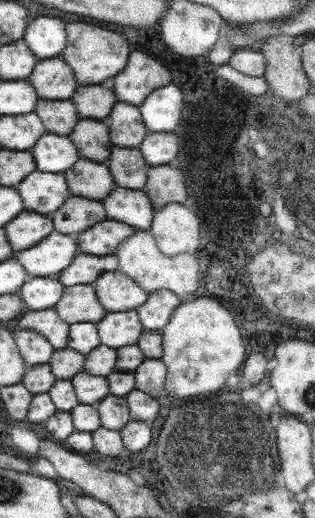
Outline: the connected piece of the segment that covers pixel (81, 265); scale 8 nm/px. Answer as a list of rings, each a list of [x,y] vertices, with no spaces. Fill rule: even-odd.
[[[77,253],[72,263],[57,278],[65,287],[78,284],[91,285],[104,272],[118,270],[117,258],[109,256],[91,256],[89,254]]]

